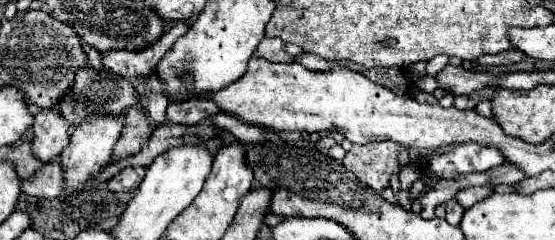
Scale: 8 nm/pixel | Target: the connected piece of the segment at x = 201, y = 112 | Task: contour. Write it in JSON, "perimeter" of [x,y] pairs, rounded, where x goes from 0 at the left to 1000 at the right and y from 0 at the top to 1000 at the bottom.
{"perimeter":[[[350,404],[328,429],[306,429],[303,438],[303,504],[350,521],[371,488],[400,471],[393,438],[378,404]]]}

